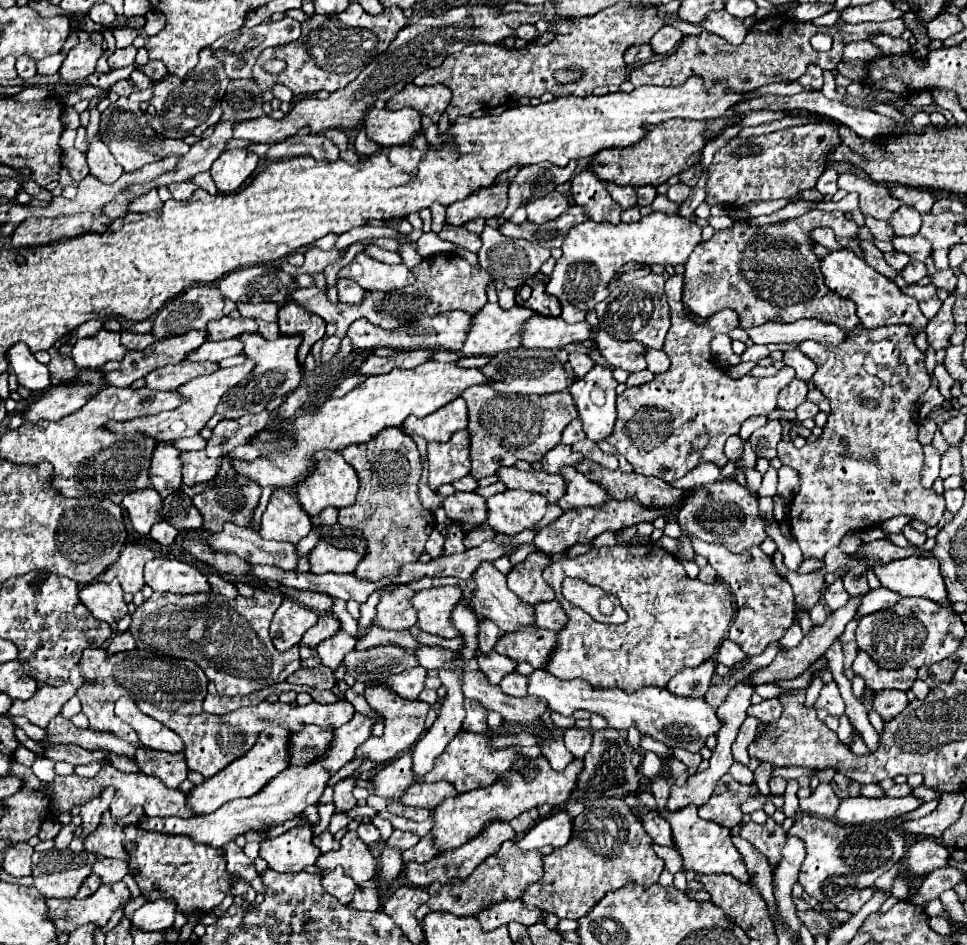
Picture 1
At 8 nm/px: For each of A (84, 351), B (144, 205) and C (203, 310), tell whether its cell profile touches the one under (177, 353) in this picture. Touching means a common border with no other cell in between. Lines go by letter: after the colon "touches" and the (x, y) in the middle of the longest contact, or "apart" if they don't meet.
A: touches (114, 359)
B: apart
C: touches (181, 334)

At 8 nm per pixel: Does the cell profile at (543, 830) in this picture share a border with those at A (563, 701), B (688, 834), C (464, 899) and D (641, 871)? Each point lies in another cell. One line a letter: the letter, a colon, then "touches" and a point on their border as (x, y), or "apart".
A: apart
B: apart
C: touches (523, 849)
D: touches (569, 838)

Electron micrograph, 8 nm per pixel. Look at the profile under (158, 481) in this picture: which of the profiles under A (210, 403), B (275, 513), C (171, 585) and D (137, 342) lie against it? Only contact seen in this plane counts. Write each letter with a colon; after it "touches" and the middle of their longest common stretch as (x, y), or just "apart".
A: touches (164, 441)
B: apart
C: apart
D: apart

